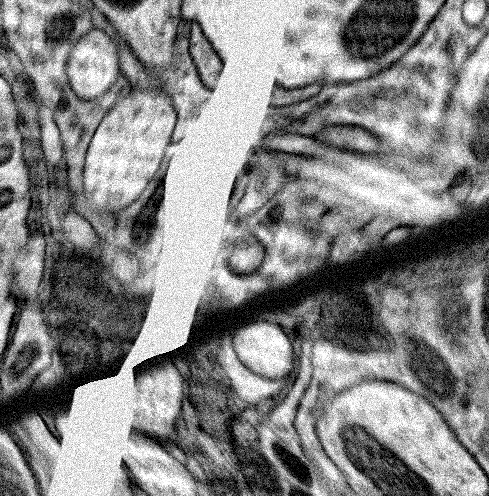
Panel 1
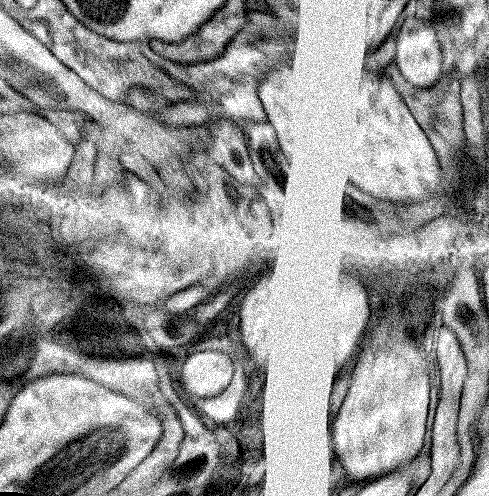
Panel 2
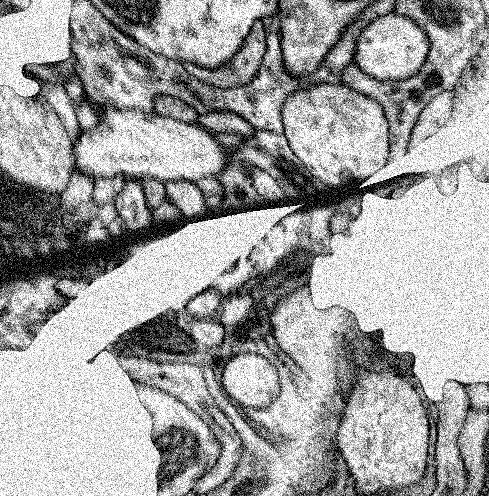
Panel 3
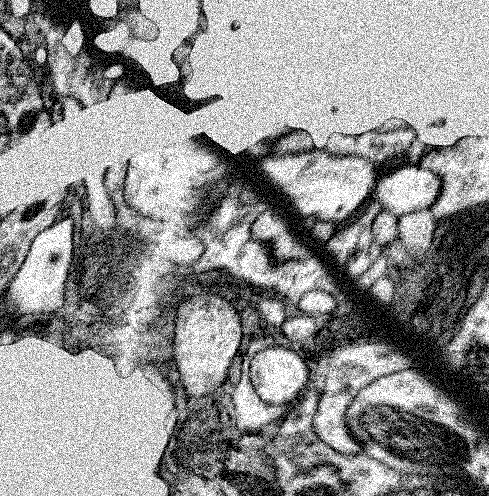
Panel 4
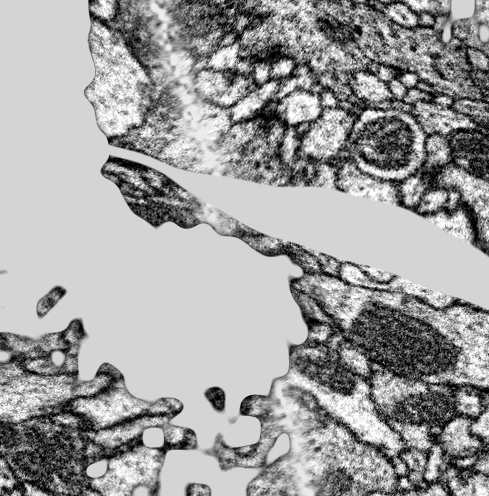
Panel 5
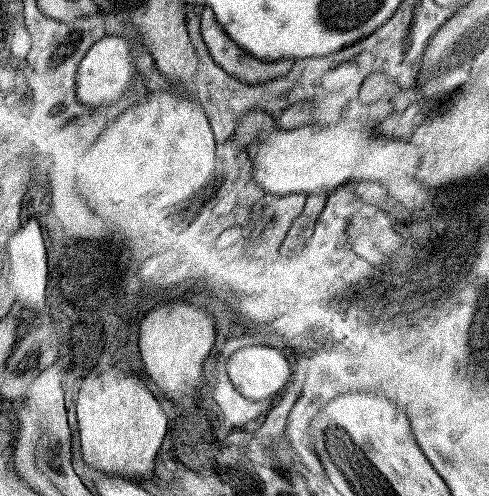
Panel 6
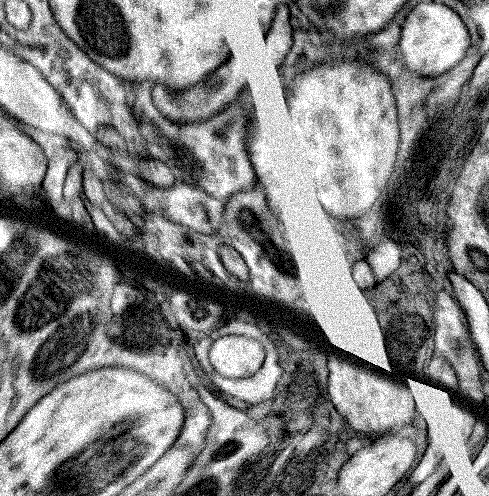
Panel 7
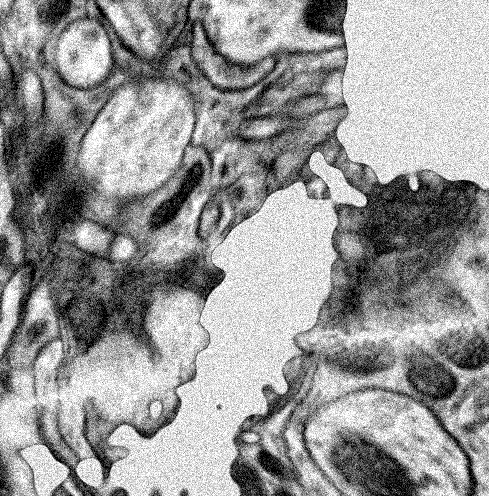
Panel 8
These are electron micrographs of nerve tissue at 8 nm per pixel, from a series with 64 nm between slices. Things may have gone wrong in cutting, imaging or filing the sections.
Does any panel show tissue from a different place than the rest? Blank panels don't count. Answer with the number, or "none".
5

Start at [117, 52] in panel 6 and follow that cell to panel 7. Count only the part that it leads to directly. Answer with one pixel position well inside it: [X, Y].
[435, 40]

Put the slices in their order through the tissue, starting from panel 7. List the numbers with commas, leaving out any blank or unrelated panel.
7, 8, 2, 1, 3, 6, 4

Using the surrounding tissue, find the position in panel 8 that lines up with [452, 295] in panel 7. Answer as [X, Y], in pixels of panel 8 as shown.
[34, 285]

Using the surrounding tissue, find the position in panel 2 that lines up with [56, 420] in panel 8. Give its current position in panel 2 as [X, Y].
[458, 455]

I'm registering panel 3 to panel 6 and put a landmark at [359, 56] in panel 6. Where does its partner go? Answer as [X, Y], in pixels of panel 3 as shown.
[116, 45]

